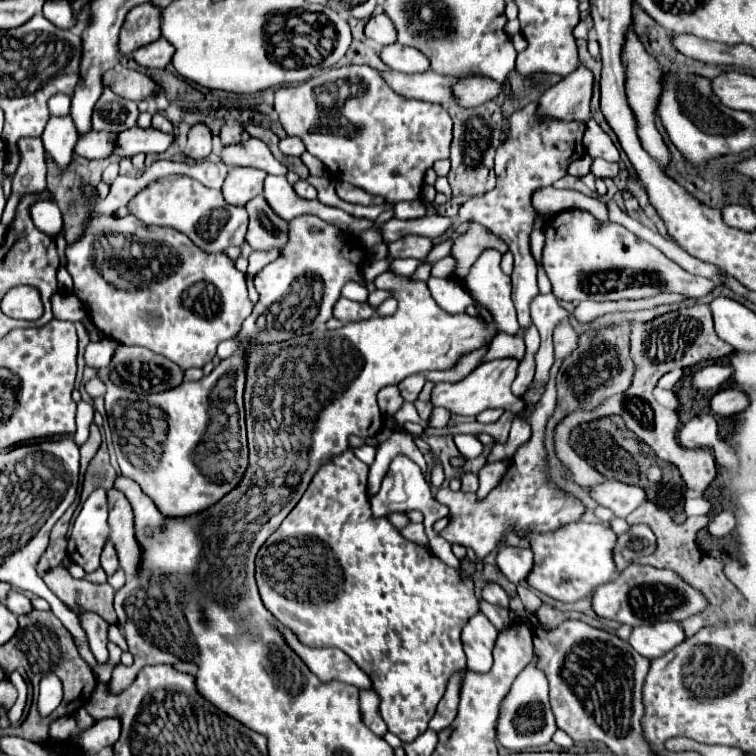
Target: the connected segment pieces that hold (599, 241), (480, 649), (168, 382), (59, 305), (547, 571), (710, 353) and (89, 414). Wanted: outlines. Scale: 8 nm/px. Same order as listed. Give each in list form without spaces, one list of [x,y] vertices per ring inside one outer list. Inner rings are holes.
[[[566,209],[560,211],[556,217],[548,217],[544,223],[544,251],[542,251],[542,265],[552,281],[552,293],[568,303],[574,301],[620,301],[620,299],[642,299],[652,297],[656,293],[684,293],[688,297],[706,297],[716,287],[722,285],[722,281],[706,279],[700,275],[692,275],[684,271],[678,263],[668,259],[660,249],[654,245],[642,241],[634,233],[630,233],[626,227],[606,221],[600,229],[596,229],[596,219],[582,209]]]
[[[476,613],[462,631],[462,643],[468,657],[468,669],[486,673],[492,667],[492,649],[498,631],[484,613]]]
[[[122,345],[116,351],[116,355],[108,367],[108,373],[110,373],[110,379],[118,387],[134,391],[134,393],[162,393],[162,391],[170,391],[174,387],[180,387],[180,383],[184,381],[184,369],[182,367],[172,363],[168,357],[158,355],[146,347]]]
[[[56,291],[52,295],[52,313],[56,319],[62,319],[62,321],[82,321],[86,315],[86,309],[72,291],[70,293]]]
[[[570,523],[560,531],[546,535],[530,535],[532,553],[534,553],[534,569],[528,575],[528,583],[550,595],[558,601],[578,601],[588,597],[598,585],[608,583],[616,573],[614,549],[616,549],[616,533],[602,523]]]
[[[702,303],[666,313],[646,325],[632,323],[632,345],[630,345],[632,359],[636,363],[640,363],[640,359],[644,359],[644,355],[648,355],[648,359],[652,359],[652,363],[660,363],[660,375],[664,375],[676,367],[688,367],[692,363],[700,363],[700,361],[708,361],[708,359],[722,359],[722,357],[730,355],[732,351],[734,351],[734,347],[716,335],[710,307],[702,305]]]
[[[80,401],[77,404],[77,429],[73,438],[78,447],[84,444],[89,437],[90,426],[93,422],[94,412],[95,410],[93,406],[85,401]]]

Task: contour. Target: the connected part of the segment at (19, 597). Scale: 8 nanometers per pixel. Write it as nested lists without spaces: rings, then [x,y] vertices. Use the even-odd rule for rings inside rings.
[[[12,591],[6,599],[6,607],[16,613],[16,615],[22,615],[22,613],[30,613],[34,607],[32,607],[32,601],[24,595],[24,593],[18,593],[18,591]]]

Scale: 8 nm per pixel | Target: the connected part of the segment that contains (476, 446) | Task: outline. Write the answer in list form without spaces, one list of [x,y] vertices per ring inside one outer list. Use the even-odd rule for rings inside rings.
[[[458,435],[456,447],[464,457],[478,457],[484,451],[484,445],[474,435]]]

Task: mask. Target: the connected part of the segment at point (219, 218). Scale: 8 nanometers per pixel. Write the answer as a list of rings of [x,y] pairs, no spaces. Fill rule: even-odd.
[[[176,177],[176,179],[160,179],[152,181],[146,189],[136,193],[130,203],[116,211],[116,217],[134,215],[146,225],[158,227],[172,227],[186,237],[192,239],[206,253],[226,251],[230,245],[242,245],[246,227],[248,227],[248,213],[242,207],[232,207],[224,201],[222,193],[216,189],[204,187],[200,181],[192,177]]]

